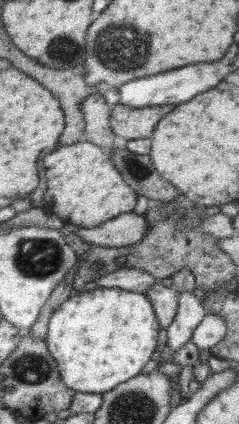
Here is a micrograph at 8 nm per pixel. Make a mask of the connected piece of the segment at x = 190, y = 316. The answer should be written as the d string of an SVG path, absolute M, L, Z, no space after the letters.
M179 292L177 311L173 317L173 321L171 321L171 325L168 325L166 329L167 344L171 347L173 354L177 353L177 351L181 351L181 347L183 347L185 343L191 342L195 327L199 325L201 319L207 314L207 310L203 308L203 304L193 295L193 292Z

